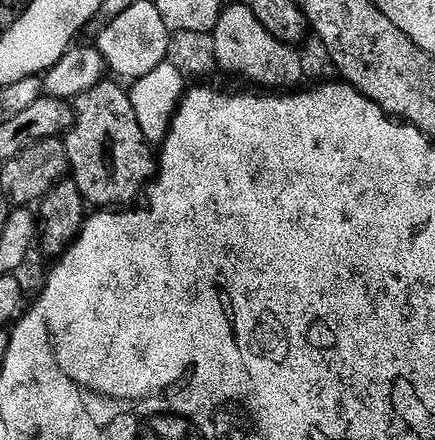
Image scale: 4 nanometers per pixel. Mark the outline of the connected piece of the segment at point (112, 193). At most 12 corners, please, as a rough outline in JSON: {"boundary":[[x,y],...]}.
{"boundary":[[93,85],[65,133],[91,209],[123,209],[157,170],[128,88]]}

